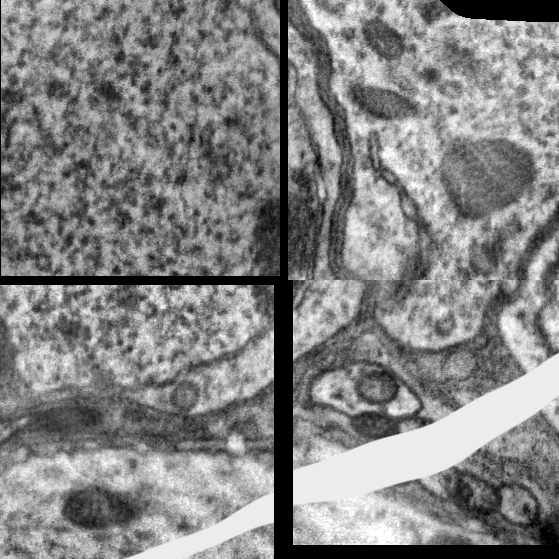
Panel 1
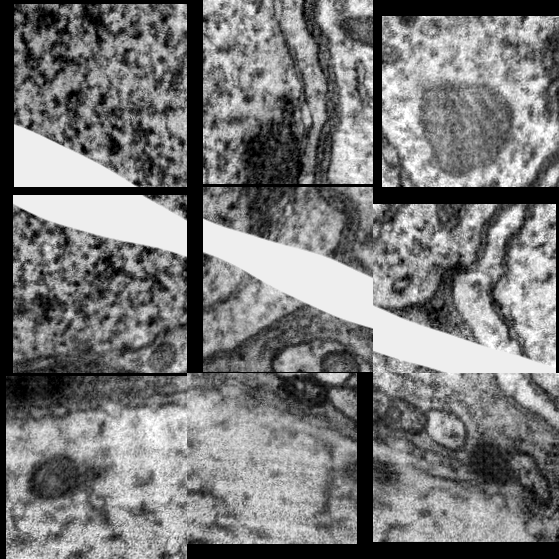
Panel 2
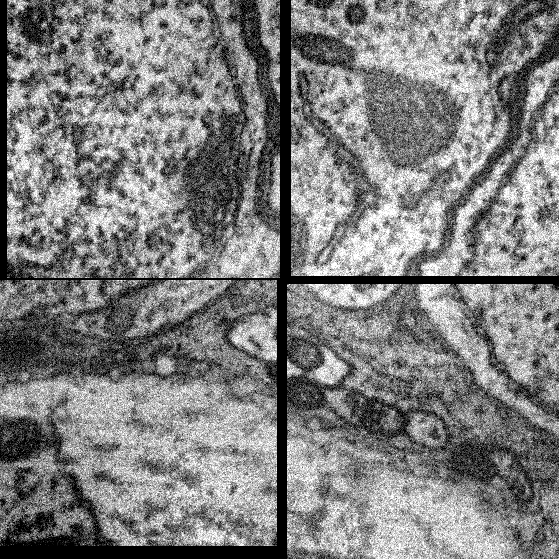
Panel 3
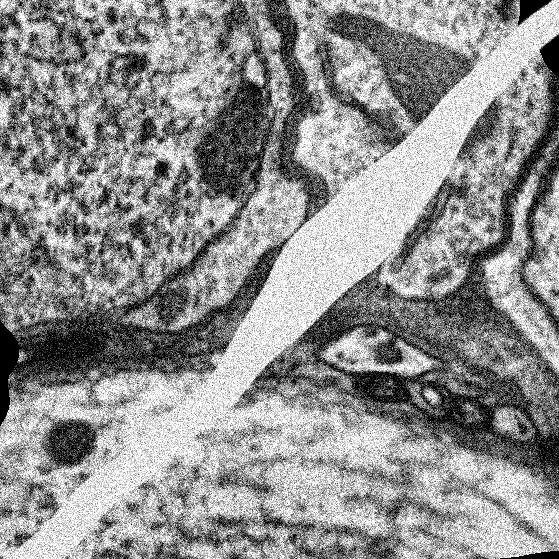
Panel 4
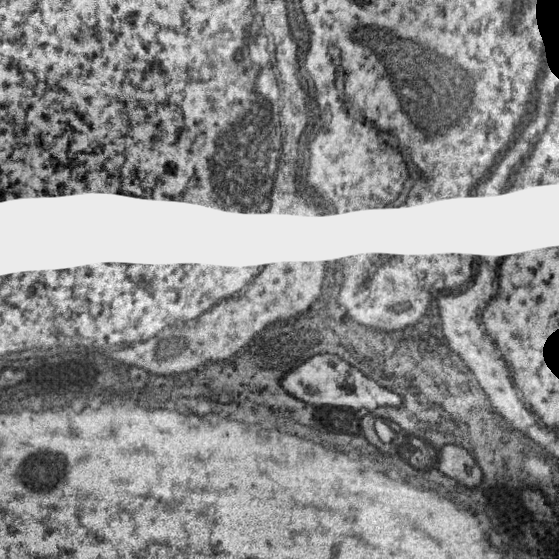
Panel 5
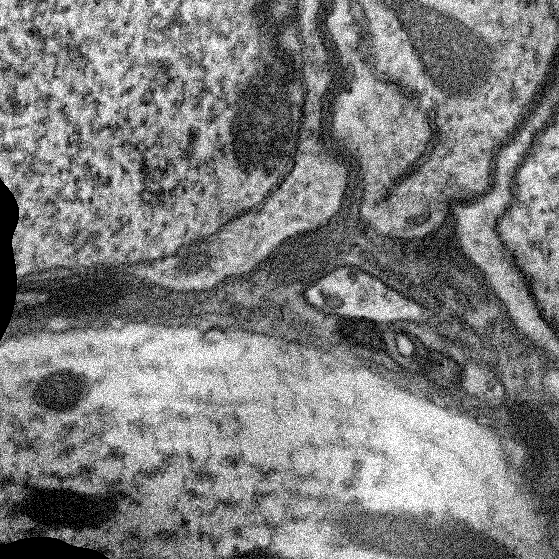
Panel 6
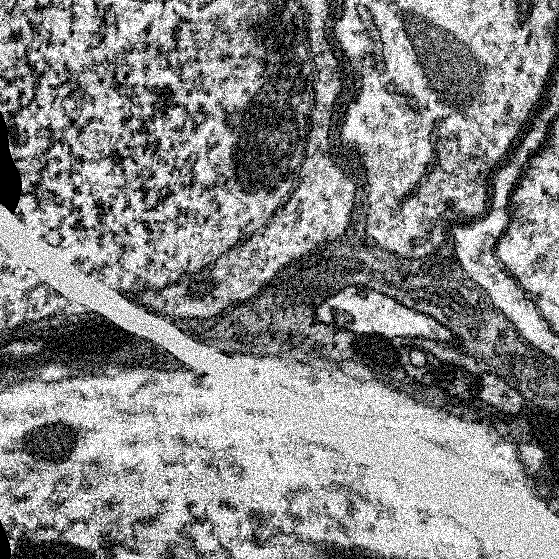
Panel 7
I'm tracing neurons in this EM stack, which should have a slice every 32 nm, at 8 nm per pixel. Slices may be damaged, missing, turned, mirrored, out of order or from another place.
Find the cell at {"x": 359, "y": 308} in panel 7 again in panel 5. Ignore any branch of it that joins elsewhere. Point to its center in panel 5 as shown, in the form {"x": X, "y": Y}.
{"x": 324, "y": 380}

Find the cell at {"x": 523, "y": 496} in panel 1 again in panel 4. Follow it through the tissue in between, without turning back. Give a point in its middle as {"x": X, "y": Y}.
{"x": 508, "y": 421}

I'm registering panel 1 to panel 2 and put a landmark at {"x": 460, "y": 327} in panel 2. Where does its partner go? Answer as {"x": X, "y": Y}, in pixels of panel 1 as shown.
{"x": 505, "y": 361}

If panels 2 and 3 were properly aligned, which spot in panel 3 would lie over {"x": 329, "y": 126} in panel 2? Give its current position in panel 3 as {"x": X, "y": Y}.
{"x": 268, "y": 148}

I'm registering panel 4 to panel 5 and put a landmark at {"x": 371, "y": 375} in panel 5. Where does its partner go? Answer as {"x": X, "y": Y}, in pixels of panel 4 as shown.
{"x": 416, "y": 341}

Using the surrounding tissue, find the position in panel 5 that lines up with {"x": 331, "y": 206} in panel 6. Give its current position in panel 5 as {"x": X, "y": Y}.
{"x": 311, "y": 292}

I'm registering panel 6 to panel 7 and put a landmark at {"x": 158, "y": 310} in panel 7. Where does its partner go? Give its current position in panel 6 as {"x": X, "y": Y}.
{"x": 153, "y": 281}

